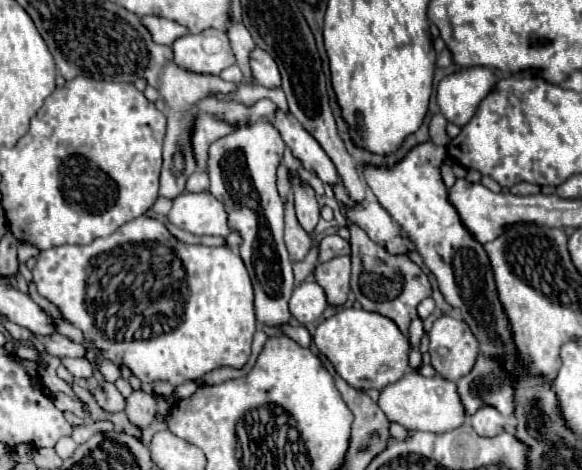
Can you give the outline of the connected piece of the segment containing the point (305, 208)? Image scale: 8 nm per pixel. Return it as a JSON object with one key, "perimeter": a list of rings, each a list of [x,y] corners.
{"perimeter":[[[308,183],[294,189],[294,205],[296,205],[296,215],[298,215],[302,229],[308,235],[312,235],[312,231],[320,219],[320,209],[318,209],[314,189]]]}

